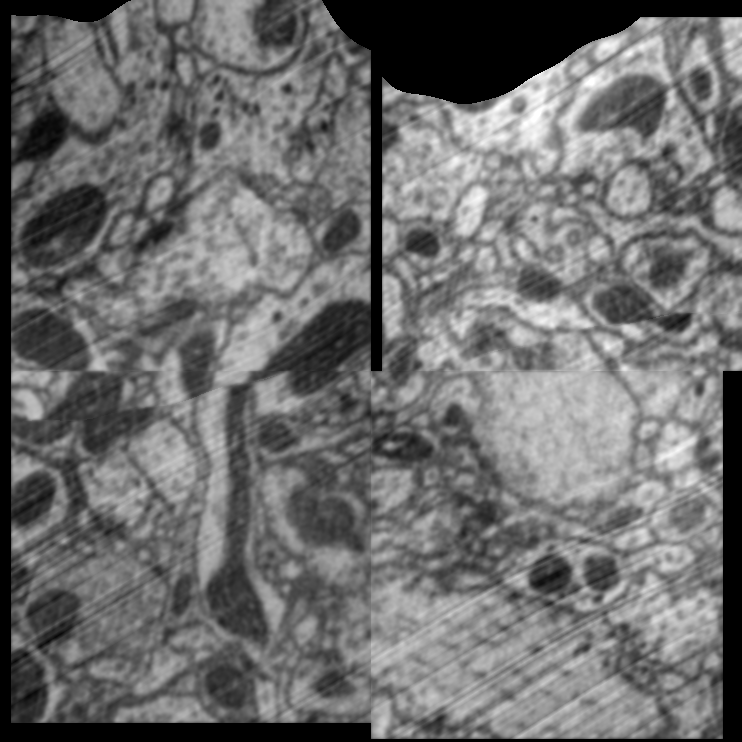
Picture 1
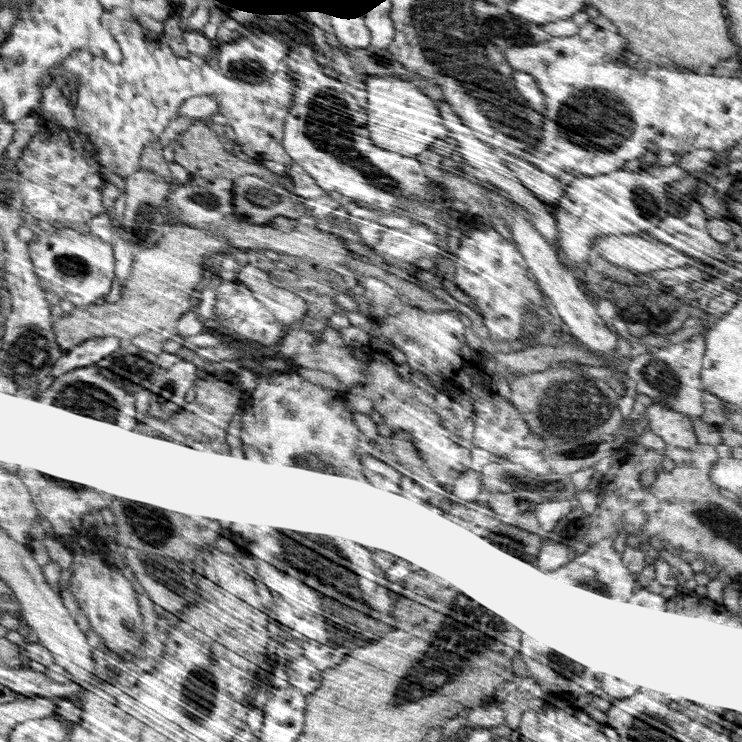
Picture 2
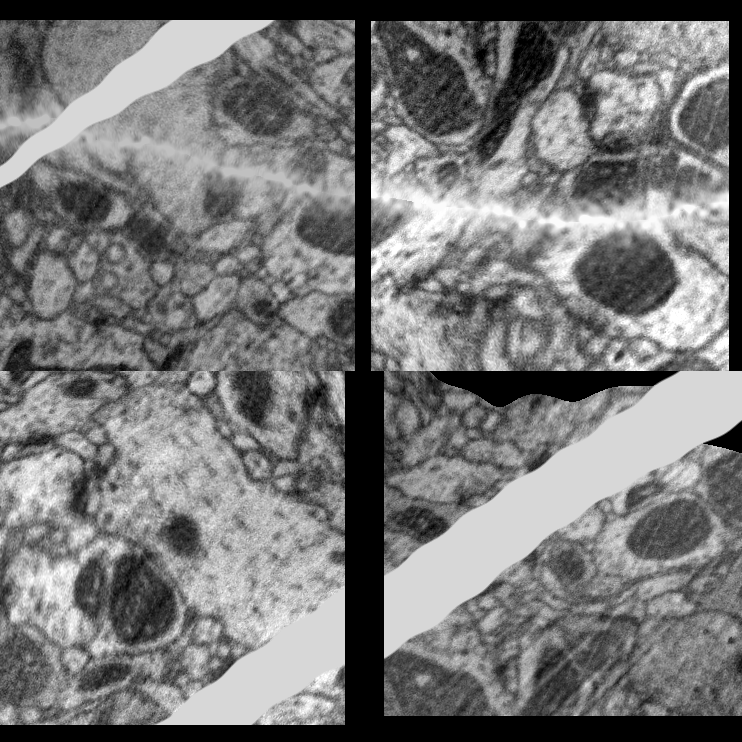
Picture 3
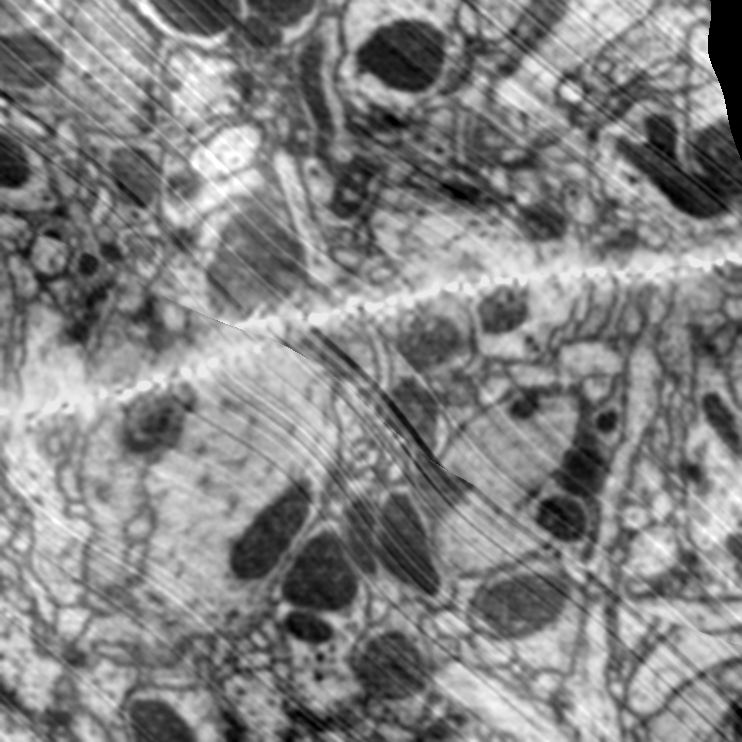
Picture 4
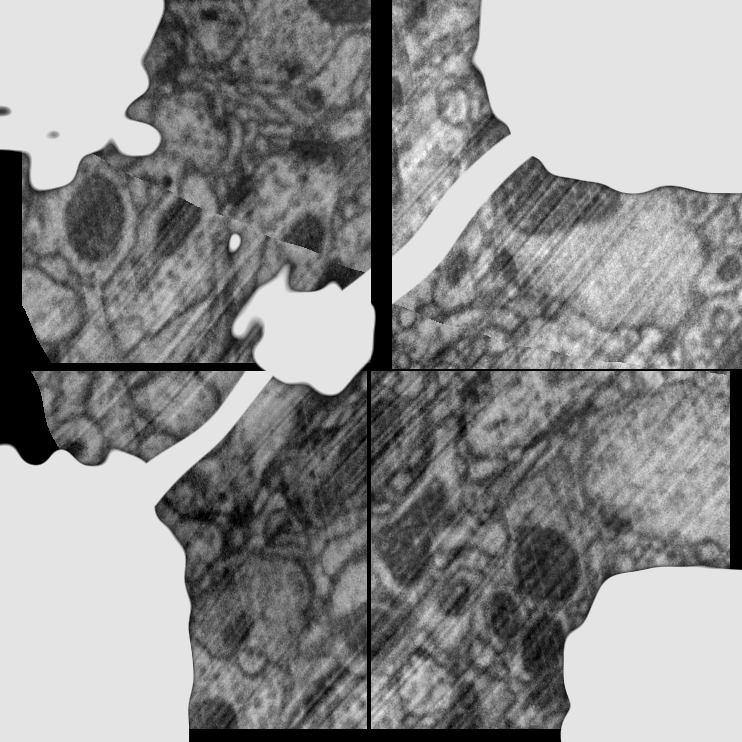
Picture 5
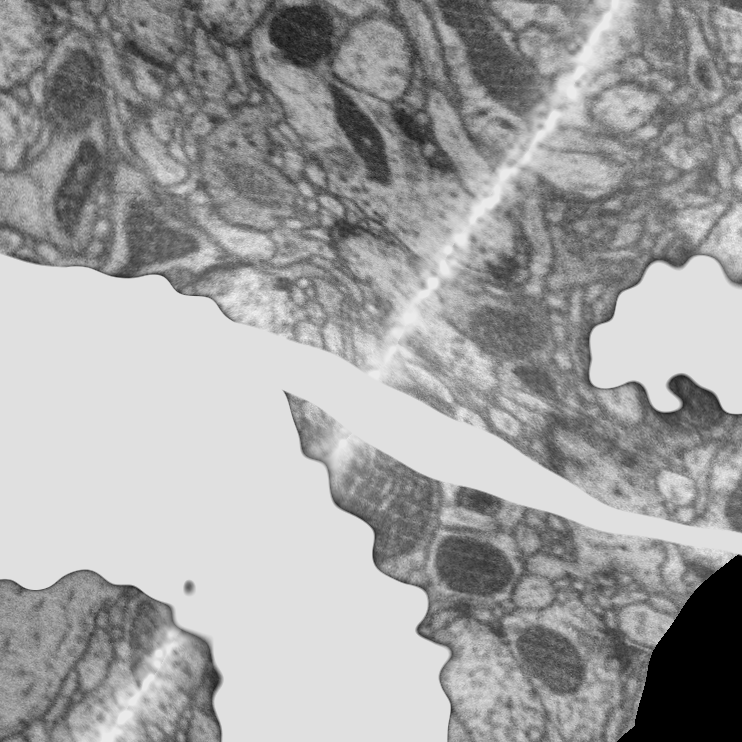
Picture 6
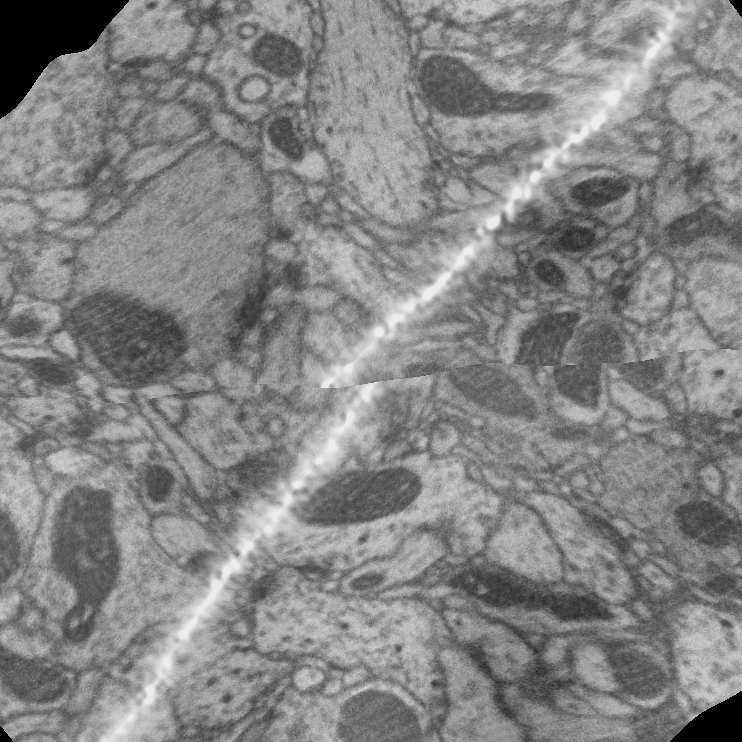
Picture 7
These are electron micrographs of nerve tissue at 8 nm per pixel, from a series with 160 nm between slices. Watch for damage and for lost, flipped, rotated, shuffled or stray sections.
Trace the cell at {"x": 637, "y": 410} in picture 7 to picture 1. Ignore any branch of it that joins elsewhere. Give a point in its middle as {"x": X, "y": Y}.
{"x": 165, "y": 663}

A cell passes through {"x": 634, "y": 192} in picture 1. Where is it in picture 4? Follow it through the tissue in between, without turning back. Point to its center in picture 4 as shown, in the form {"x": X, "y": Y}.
{"x": 651, "y": 551}

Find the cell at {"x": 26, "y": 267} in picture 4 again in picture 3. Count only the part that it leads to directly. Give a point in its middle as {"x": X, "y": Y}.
{"x": 506, "y": 456}

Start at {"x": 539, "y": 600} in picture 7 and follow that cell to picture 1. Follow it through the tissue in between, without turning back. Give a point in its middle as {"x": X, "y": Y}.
{"x": 85, "y": 400}

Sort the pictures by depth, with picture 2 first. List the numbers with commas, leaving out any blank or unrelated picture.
2, 6, 5, 7, 1, 3, 4

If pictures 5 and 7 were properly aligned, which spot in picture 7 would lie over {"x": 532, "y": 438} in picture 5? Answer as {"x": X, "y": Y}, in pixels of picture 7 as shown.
{"x": 391, "y": 260}

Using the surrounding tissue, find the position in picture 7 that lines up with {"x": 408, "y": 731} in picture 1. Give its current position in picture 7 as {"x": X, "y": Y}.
{"x": 463, "y": 183}

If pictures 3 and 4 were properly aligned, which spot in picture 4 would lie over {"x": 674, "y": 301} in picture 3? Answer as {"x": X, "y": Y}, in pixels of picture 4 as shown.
{"x": 416, "y": 6}

